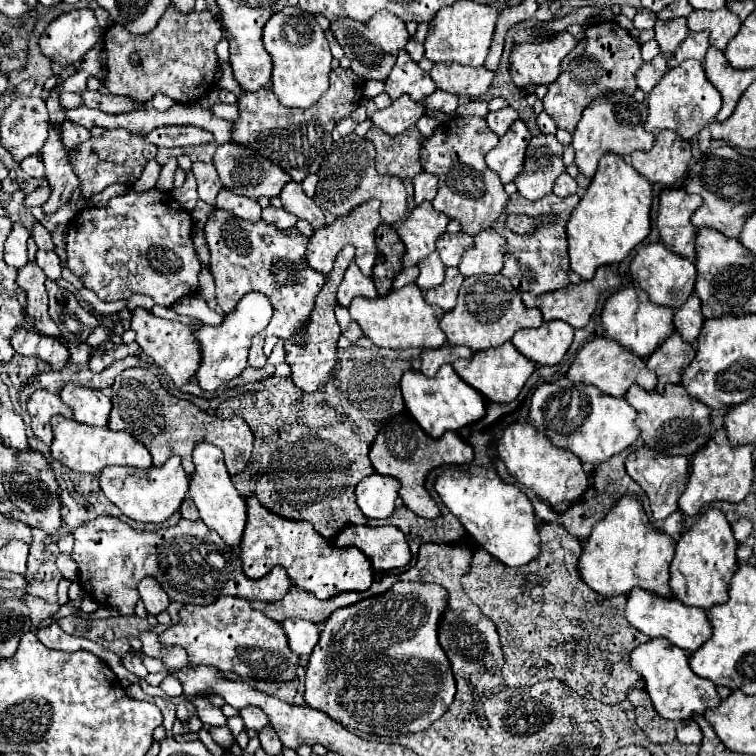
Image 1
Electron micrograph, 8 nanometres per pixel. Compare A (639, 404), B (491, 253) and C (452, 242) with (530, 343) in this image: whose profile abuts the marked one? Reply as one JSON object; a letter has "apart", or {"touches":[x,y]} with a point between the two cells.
{"A":"apart","B":"apart","C":"apart"}

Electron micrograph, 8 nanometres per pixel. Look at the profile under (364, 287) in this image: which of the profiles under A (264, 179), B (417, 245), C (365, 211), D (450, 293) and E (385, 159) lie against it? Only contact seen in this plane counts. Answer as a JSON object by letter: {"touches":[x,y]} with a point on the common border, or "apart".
{"A":"apart","B":"apart","C":{"touches":[361,270]},"D":"apart","E":"apart"}

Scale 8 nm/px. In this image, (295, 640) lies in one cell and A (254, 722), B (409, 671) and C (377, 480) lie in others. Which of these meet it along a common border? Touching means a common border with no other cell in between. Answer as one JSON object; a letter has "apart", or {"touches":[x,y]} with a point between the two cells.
{"A":"apart","B":{"touches":[315,645]},"C":"apart"}

